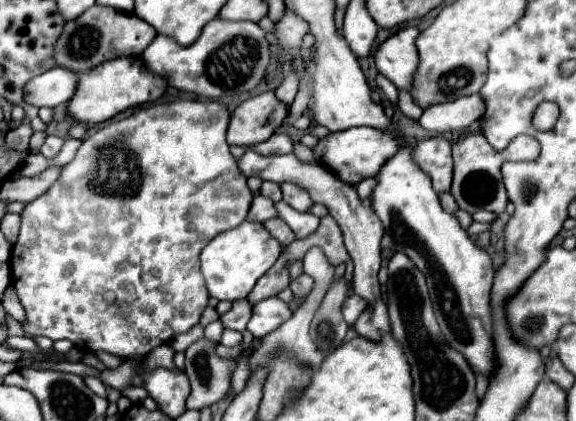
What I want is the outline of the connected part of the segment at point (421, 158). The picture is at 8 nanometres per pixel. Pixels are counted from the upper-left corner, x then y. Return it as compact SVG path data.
M433 137L427 141L421 141L415 147L415 161L419 167L431 175L433 189L437 193L449 193L451 191L451 179L453 179L453 159L451 159L451 143L447 143L441 137Z

